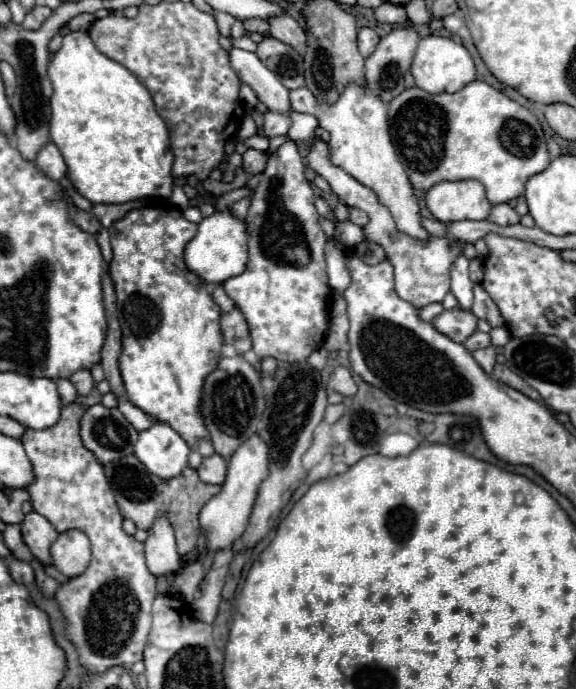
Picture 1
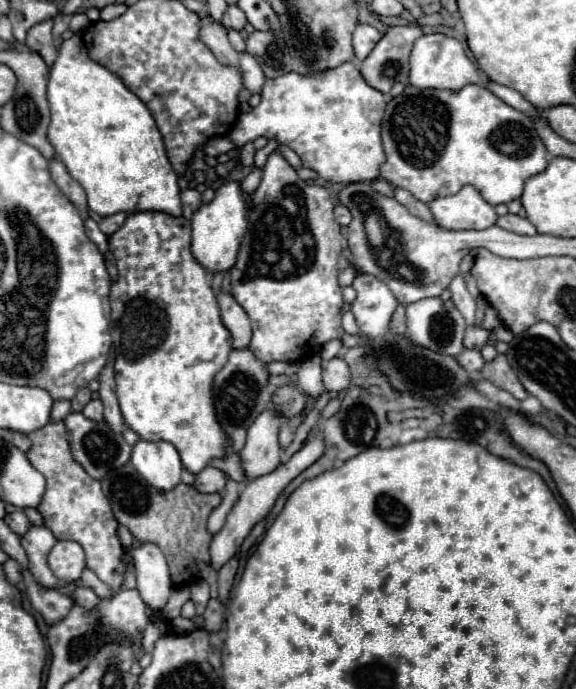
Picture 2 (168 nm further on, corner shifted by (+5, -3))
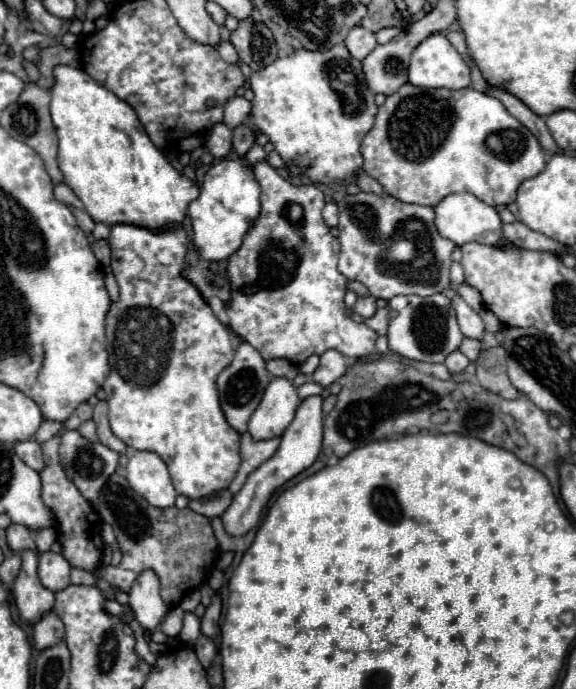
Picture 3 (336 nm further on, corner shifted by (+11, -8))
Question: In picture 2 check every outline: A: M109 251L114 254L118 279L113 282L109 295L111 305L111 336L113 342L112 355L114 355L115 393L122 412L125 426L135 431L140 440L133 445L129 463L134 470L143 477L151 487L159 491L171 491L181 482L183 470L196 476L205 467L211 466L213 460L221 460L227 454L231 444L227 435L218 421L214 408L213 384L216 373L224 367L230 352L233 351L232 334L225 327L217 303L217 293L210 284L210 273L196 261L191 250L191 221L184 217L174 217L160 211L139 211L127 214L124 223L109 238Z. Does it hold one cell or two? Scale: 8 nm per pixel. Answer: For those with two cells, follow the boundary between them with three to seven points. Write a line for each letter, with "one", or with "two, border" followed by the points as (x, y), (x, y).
A: two, border (140, 439), (166, 440), (169, 442), (175, 448), (183, 469)

